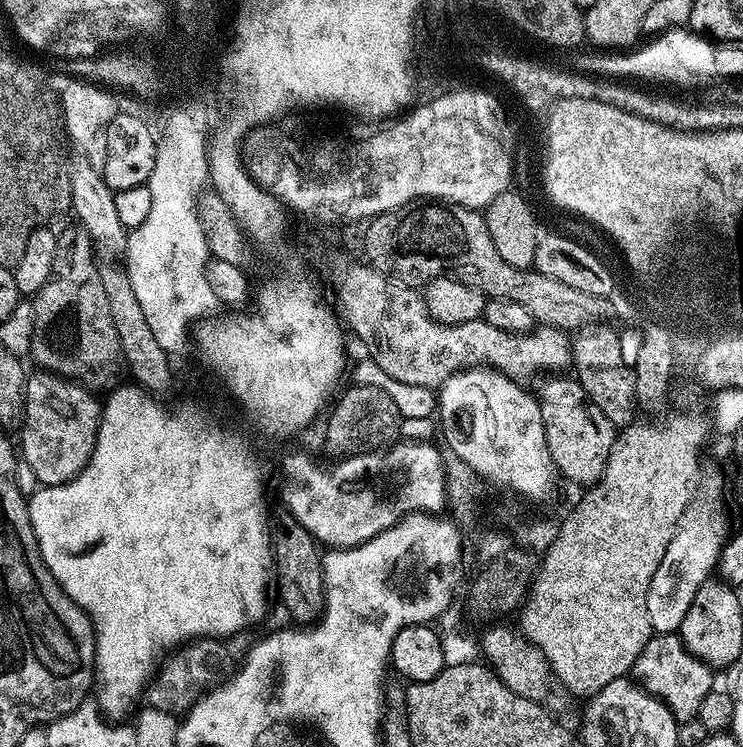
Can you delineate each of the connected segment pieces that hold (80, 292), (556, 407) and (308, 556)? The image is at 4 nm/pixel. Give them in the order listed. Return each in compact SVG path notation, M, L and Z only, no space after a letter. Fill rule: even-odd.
M75 226L68 228L63 233L57 235L56 245L54 246L54 266L52 267L52 277L46 282L46 286L42 286L42 290L38 290L34 299L31 301L32 309L34 310L34 334L32 335L32 350L30 353L31 359L36 359L40 363L39 367L43 371L51 372L54 376L63 376L66 380L71 380L81 387L87 388L89 391L100 394L100 391L109 392L113 388L119 387L122 380L120 375L125 374L126 365L122 346L119 344L118 331L114 328L114 321L110 316L110 305L106 298L106 289L103 285L101 269L96 268L96 260L92 257L92 248L94 249L94 241L88 231L84 227Z
M560 374L545 380L548 381L538 391L538 399L542 410L542 426L546 430L546 446L556 471L572 484L597 484L604 473L618 429L610 422L610 418L606 418L606 414L602 414L602 410L598 410L598 406L594 406L594 402L590 402L586 390L582 390L575 378L568 377L567 380L564 374Z
M284 510L281 516L274 520L272 538L272 563L274 565L274 588L280 591L280 600L284 608L297 620L297 625L311 626L324 614L324 562L322 548L310 530L302 526Z

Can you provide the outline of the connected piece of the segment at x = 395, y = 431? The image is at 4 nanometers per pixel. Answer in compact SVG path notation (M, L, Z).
M359 382L353 383L353 388L346 388L335 397L327 413L329 416L328 425L324 428L324 448L332 455L331 459L338 461L347 456L383 452L385 448L397 443L401 439L402 419L390 394L378 386L362 385Z

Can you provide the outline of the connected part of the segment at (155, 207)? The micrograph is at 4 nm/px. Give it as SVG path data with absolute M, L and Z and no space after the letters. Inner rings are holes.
M186 98L181 104L176 104L168 112L168 122L164 126L164 137L159 137L156 146L156 161L154 162L154 170L150 174L147 186L151 193L150 214L146 215L146 220L138 227L131 229L127 233L126 253L128 252L128 264L126 271L130 278L130 284L134 288L135 297L142 306L143 317L146 318L147 325L150 326L151 333L160 346L164 347L169 354L175 354L184 344L184 339L189 339L190 326L195 325L201 318L207 317L209 314L215 313L218 308L218 301L214 290L210 290L210 282L206 282L206 270L204 267L208 264L210 253L206 246L206 234L202 234L202 226L198 222L198 214L196 213L197 188L200 183L209 179L208 175L208 141L210 139L210 124L208 128L208 118L210 118L210 108L196 108L196 98Z

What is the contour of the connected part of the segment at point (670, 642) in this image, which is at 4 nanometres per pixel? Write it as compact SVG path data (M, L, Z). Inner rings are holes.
M661 632L650 637L642 654L638 654L630 676L645 692L657 696L672 711L672 717L677 722L695 721L702 700L714 689L713 669L687 652L679 635L671 632Z

